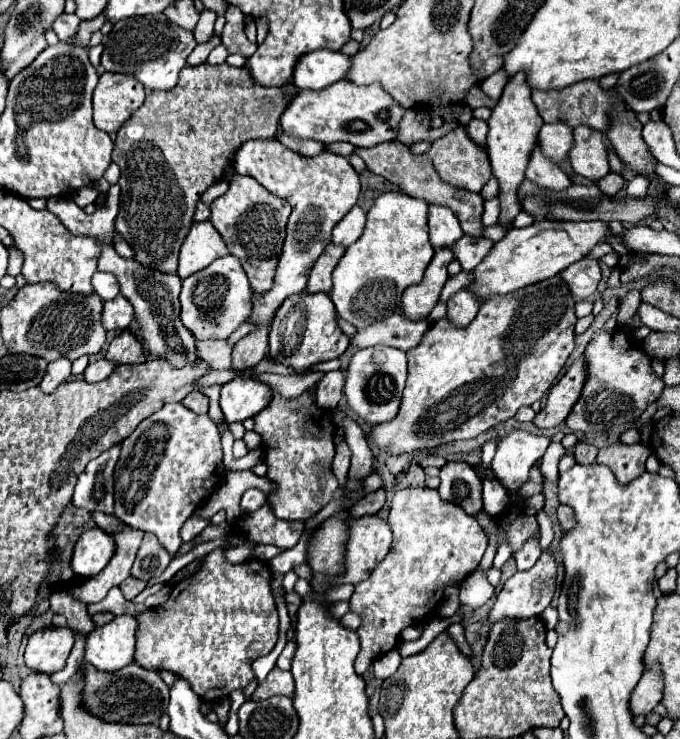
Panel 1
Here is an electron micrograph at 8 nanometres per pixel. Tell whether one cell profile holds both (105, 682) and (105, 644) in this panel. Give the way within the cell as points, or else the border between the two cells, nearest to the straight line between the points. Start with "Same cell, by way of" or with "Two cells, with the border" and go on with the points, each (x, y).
Two cells, with the border (85, 662), (91, 664), (95, 669), (107, 673), (119, 672), (119, 669), (123, 669), (125, 665), (130, 665), (132, 662), (134, 662)

